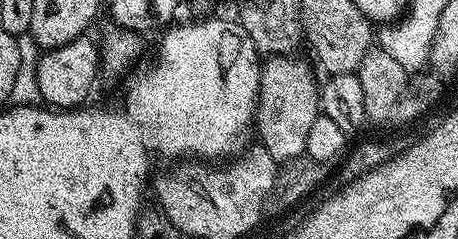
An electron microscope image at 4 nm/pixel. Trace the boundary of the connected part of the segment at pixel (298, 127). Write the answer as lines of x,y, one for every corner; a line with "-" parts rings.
294,54
273,55
262,64
259,73
259,101
257,104
258,142
282,165
293,158
306,156
305,141
309,138
309,125
321,113
319,105
320,80
303,59

